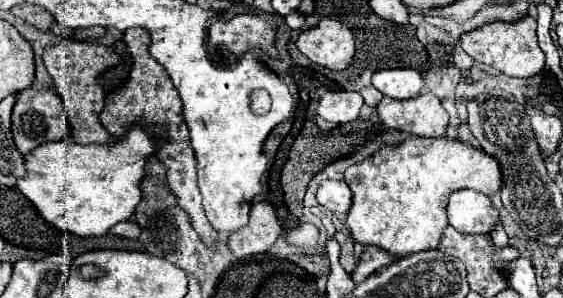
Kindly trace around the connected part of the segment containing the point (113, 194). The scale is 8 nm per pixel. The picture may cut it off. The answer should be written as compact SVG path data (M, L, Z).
M138 125L128 129L114 145L78 145L68 139L44 143L28 153L28 175L18 181L18 191L57 229L80 237L100 237L134 213L142 199L140 183L144 179L146 157L154 151L156 141Z

